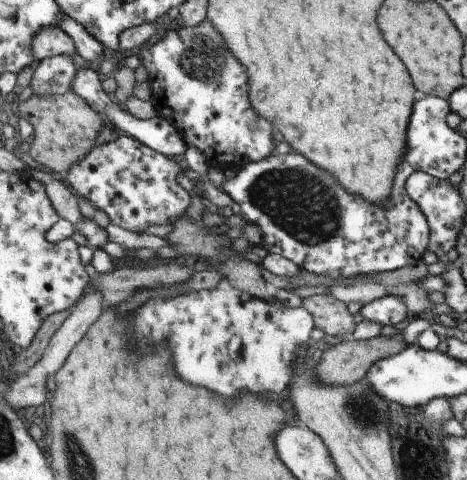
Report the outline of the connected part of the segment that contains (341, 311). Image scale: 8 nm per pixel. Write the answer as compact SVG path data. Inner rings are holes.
M315 295L303 299L301 306L312 312L316 324L325 335L352 337L357 324L344 301L332 295Z

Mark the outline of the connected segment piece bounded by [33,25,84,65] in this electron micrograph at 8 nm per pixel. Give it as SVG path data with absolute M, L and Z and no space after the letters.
M58 25L44 27L37 34L33 49L40 62L47 58L70 55L79 61L80 65L84 63L75 40Z

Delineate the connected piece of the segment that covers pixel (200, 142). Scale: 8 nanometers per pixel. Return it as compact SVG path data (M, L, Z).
M210 19L205 20L200 26L194 28L182 24L181 29L168 31L163 39L153 44L150 48L148 46L142 48L138 57L143 61L143 65L149 72L156 112L160 114L160 116L167 118L175 127L183 132L183 135L189 142L189 148L198 147L203 151L209 164L212 165L212 168L217 166L230 174L243 169L247 164L259 163L260 161L270 159L272 155L278 154L276 150L278 150L279 142L276 142L276 138L274 138L274 124L268 122L268 119L264 115L261 115L260 112L257 111L257 108L253 106L251 100L251 80L250 74L248 74L248 68L236 58L236 54L230 50L230 46L226 46L224 36L220 34L220 30L214 26L214 23Z

